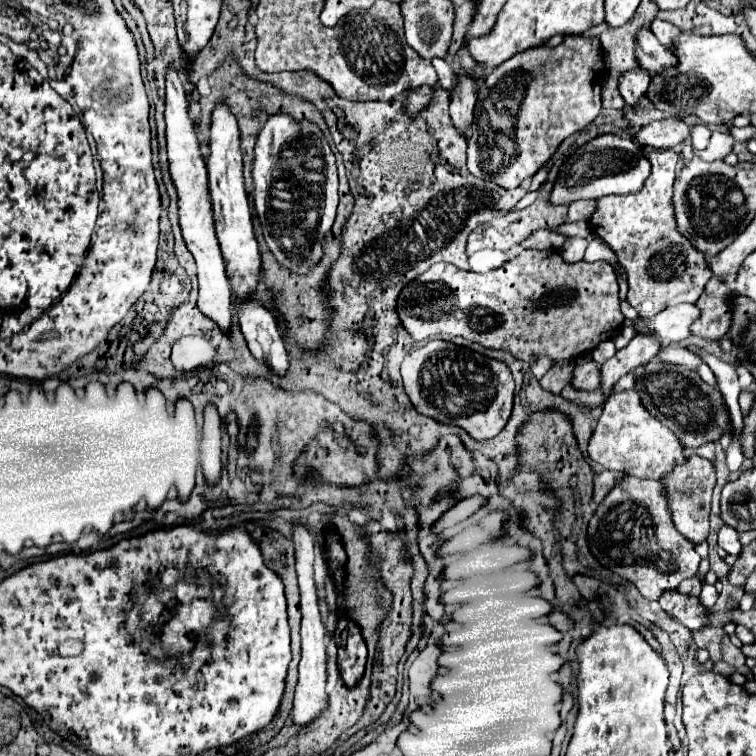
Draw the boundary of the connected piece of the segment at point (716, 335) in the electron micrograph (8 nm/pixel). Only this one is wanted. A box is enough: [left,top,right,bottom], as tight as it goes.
[690,278,732,340]

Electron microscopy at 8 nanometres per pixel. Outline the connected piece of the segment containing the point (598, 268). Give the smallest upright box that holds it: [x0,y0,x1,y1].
[396,250,624,364]

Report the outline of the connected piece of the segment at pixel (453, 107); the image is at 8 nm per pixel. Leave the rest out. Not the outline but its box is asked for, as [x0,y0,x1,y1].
[450,76,480,134]

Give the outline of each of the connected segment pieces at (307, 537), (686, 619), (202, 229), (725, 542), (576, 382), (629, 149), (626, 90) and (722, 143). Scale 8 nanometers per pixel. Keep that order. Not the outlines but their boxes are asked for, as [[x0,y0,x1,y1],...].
[[292,526,326,726],[658,590,708,630],[166,68,232,330],[718,526,742,554],[570,360,598,390],[550,134,650,204],[618,70,650,104],[694,130,732,162]]

